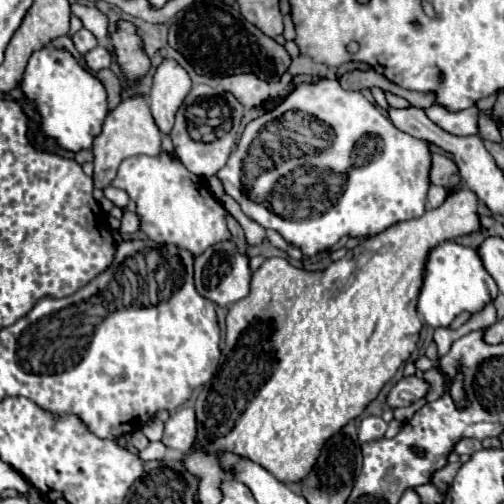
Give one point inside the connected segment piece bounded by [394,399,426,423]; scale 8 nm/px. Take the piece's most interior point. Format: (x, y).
(403, 414)

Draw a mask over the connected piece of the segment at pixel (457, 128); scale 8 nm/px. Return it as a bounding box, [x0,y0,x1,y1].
[426,105,480,137]

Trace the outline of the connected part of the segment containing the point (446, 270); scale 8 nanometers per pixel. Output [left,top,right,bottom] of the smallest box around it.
[417,241,498,327]

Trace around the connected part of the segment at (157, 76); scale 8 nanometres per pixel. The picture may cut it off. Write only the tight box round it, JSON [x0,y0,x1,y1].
[150,59,192,133]

